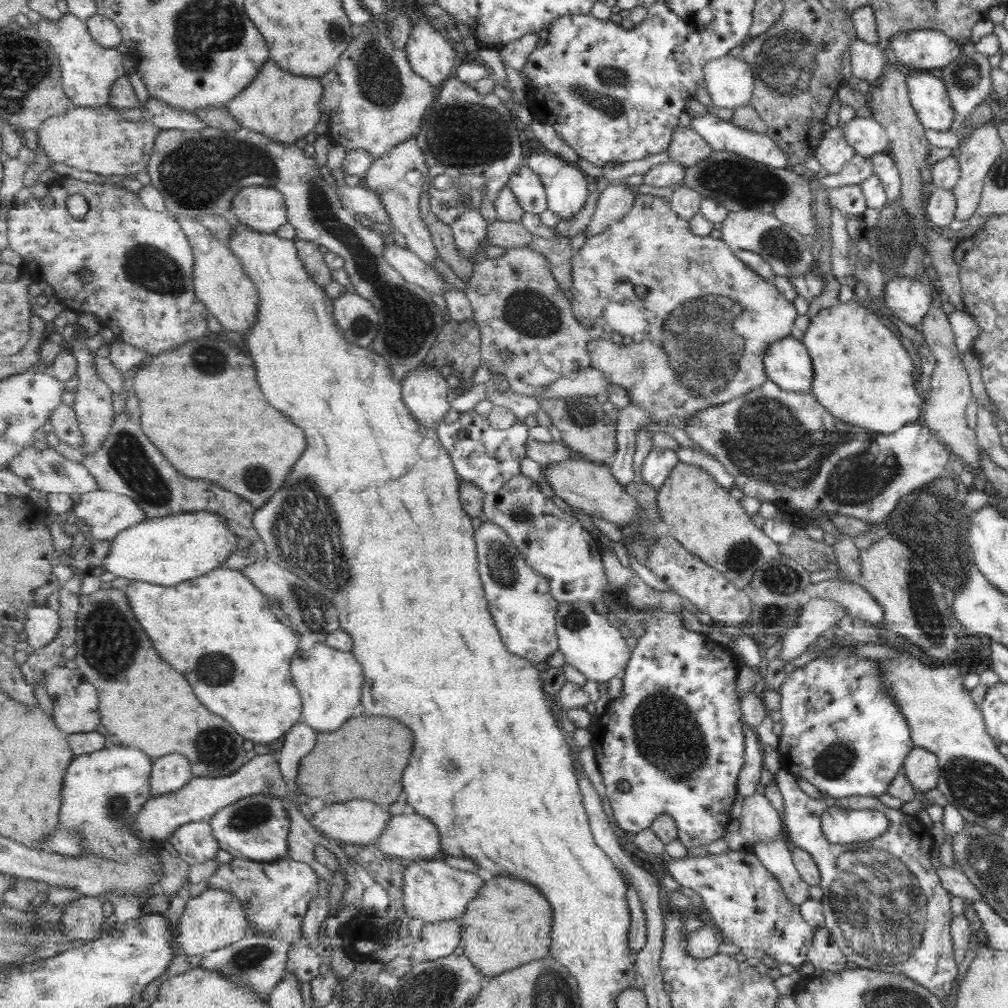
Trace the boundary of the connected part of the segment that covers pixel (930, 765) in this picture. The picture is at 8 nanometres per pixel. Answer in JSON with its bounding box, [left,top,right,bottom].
[901,746,939,792]

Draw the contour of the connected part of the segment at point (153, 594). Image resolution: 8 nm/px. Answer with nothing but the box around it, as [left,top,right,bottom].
[125,567,304,745]

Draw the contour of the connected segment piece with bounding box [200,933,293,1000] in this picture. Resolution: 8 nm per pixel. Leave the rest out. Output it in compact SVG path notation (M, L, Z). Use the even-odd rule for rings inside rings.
M251 933L228 947L202 956L200 966L207 970L222 972L237 984L247 984L248 988L258 992L258 996L270 1000L273 989L285 978L292 944L293 942L279 940L277 937Z

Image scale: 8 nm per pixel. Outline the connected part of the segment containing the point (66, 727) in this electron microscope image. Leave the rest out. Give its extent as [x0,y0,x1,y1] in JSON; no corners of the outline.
[45,666,102,734]

